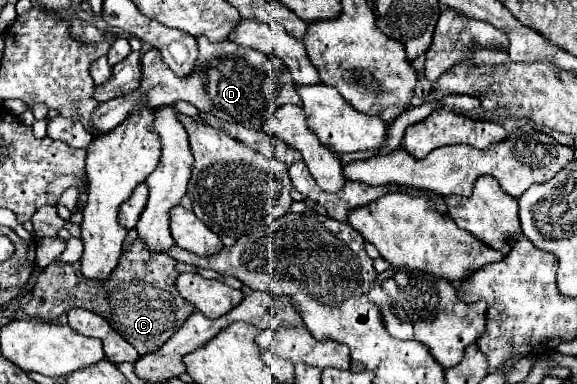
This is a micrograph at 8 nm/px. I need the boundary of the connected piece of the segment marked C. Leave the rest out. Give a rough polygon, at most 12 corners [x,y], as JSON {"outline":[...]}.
{"outline":[[140,240],[104,282],[80,262],[40,272],[30,318],[104,316],[138,350],[160,348],[194,312],[176,260]]}

